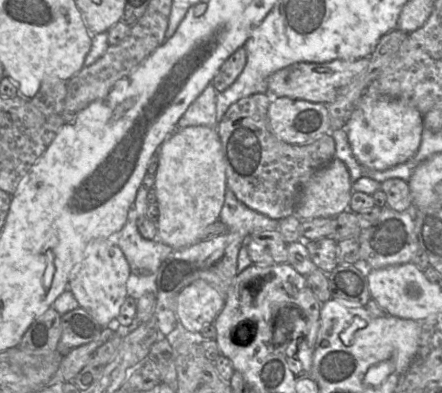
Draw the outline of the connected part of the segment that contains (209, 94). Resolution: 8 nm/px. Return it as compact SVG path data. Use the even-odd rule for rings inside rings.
M212 83L191 103L180 118L177 129L188 126L207 126L216 128L216 94Z

